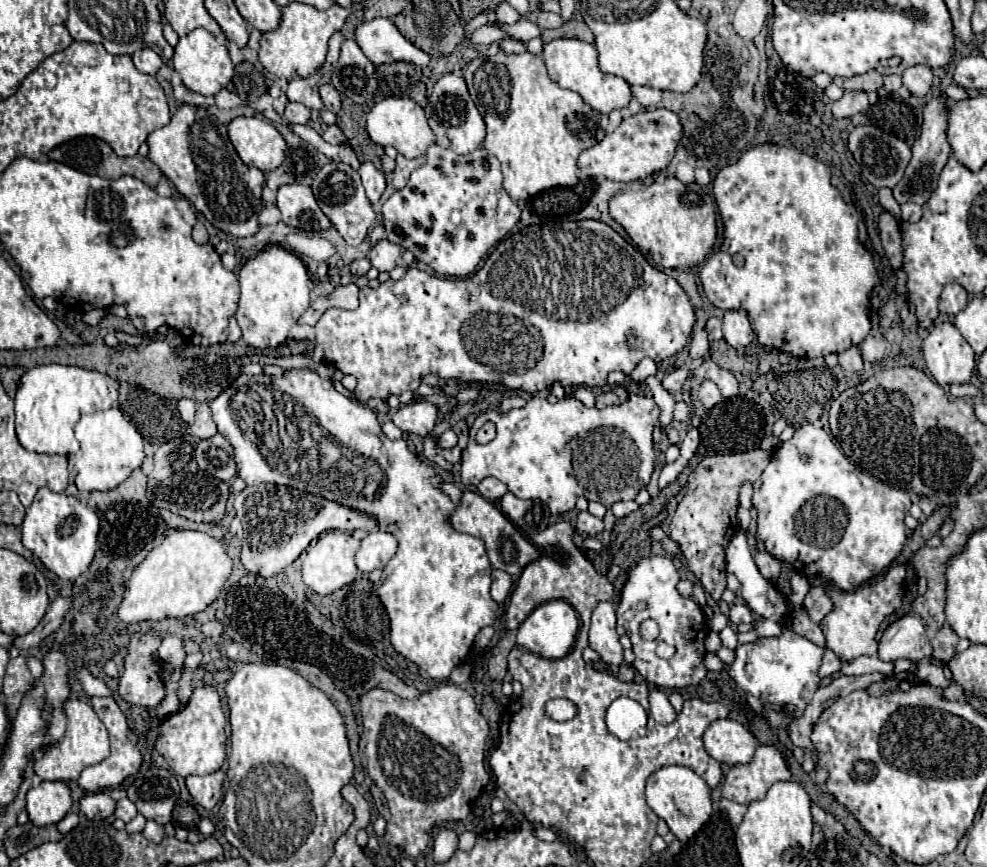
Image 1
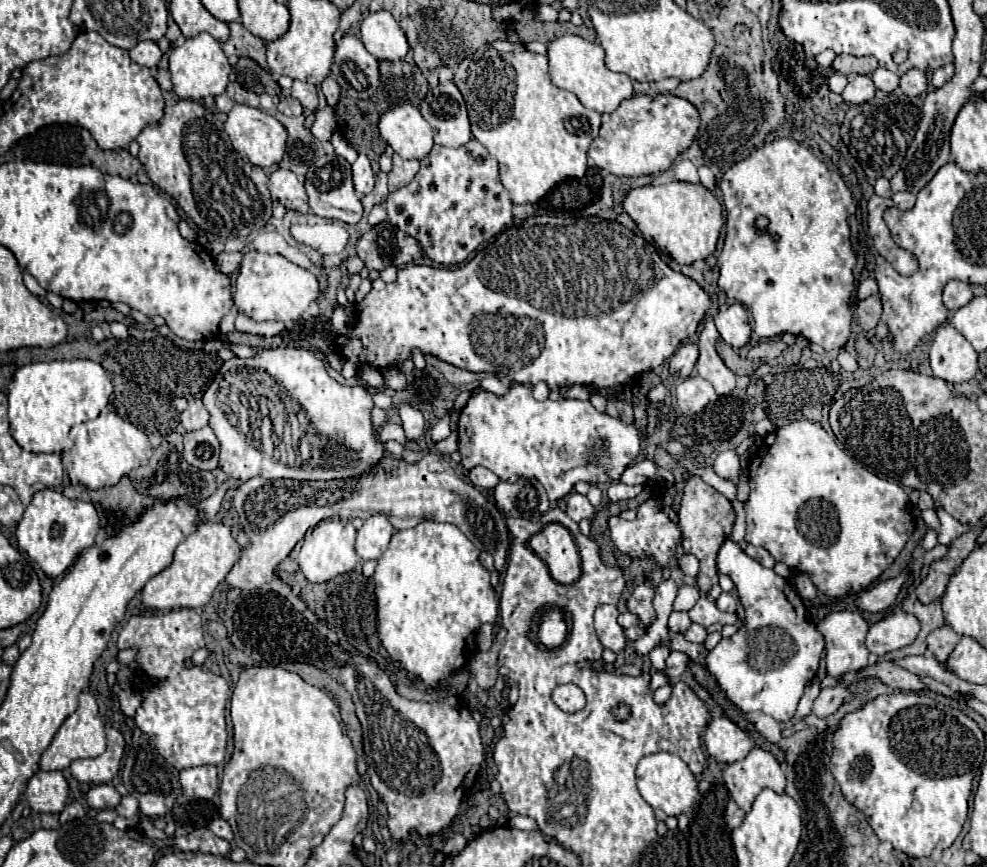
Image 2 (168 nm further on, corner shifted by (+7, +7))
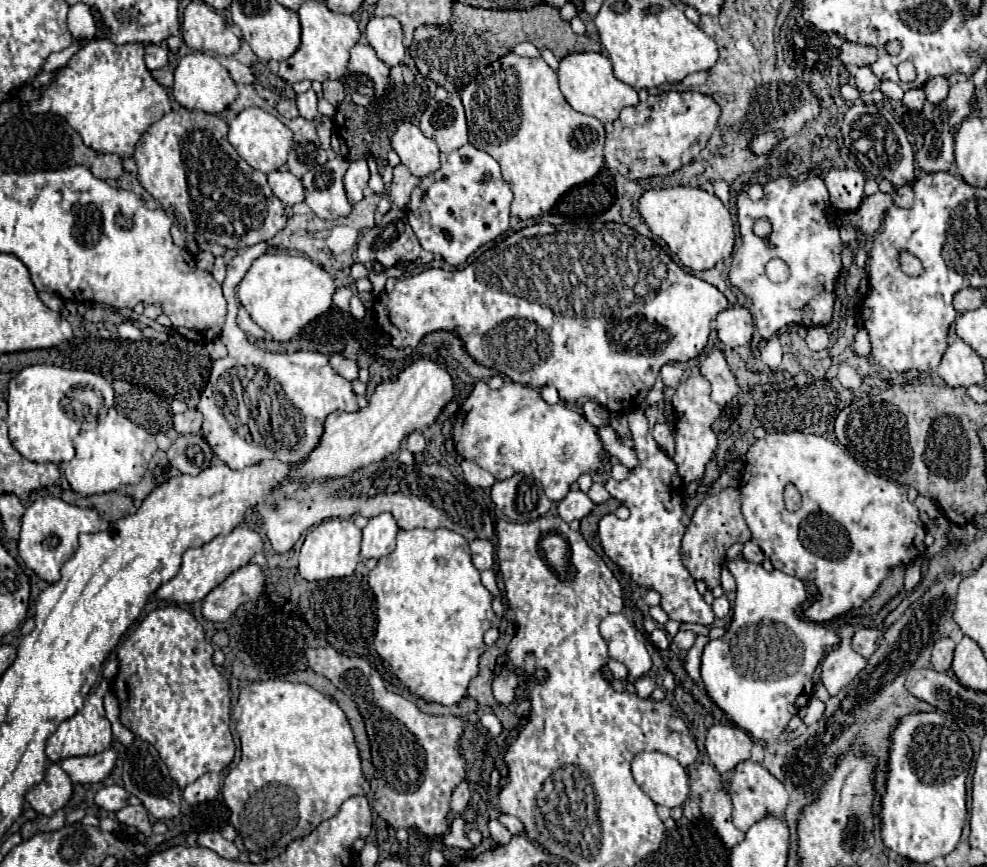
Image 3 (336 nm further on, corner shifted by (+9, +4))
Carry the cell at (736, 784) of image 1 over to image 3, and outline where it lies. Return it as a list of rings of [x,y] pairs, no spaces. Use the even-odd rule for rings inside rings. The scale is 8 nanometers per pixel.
[[[744,760],[734,768],[734,776],[730,780],[730,796],[732,796],[732,804],[734,804],[732,820],[744,832],[768,812],[782,818],[786,804],[788,804],[788,792],[784,790],[784,784],[776,776],[772,776],[764,766],[760,766],[758,762],[752,762],[752,760]]]

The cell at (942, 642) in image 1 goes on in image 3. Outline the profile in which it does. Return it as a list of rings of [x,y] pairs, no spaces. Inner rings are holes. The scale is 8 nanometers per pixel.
[[[940,638],[934,648],[932,648],[932,668],[936,672],[946,672],[950,670],[950,662],[952,662],[952,654],[954,654],[954,640],[952,638]]]

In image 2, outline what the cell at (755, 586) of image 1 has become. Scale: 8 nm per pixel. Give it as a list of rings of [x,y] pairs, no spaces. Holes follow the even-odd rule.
[[[732,539],[720,547],[718,571],[730,575],[744,605],[744,625],[732,635],[722,639],[708,655],[706,667],[716,677],[722,693],[748,713],[764,713],[784,723],[794,717],[796,705],[804,687],[814,679],[824,651],[822,633],[806,621],[804,603],[792,585],[762,567],[756,559],[748,557]]]

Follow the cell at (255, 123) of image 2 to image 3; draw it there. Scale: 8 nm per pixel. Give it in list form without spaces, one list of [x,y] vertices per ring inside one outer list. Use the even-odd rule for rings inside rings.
[[[252,106],[252,108],[242,110],[230,122],[228,142],[234,146],[234,150],[240,154],[240,158],[244,158],[254,170],[268,174],[268,172],[274,172],[286,164],[286,156],[292,148],[292,132],[270,112]]]

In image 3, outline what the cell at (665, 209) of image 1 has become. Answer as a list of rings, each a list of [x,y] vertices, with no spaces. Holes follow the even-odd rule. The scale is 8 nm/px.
[[[692,186],[648,190],[638,200],[638,212],[652,234],[662,238],[670,252],[690,270],[708,270],[716,262],[730,258],[734,246],[734,224],[728,208],[710,192]]]

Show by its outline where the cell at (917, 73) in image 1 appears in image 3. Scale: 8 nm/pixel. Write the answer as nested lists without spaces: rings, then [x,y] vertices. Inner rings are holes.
[[[910,88],[904,92],[904,98],[902,98],[904,106],[910,108],[910,110],[922,110],[924,102],[926,102],[926,94],[922,88]]]

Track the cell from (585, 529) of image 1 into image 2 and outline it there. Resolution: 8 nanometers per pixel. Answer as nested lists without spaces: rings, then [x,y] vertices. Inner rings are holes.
[[[576,491],[570,493],[568,501],[566,501],[566,515],[572,521],[582,521],[582,519],[592,519],[596,513],[596,509],[590,505],[590,501],[586,499],[586,495],[580,495]]]

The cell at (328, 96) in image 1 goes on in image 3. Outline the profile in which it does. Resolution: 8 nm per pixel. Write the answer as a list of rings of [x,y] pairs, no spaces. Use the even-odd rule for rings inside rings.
[[[326,80],[322,84],[322,92],[324,92],[324,98],[332,104],[332,106],[338,106],[342,100],[344,100],[344,88],[342,88],[342,82],[340,80]]]

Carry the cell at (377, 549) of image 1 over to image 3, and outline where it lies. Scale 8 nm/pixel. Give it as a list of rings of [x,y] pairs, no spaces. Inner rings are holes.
[[[384,512],[374,518],[370,518],[368,526],[362,530],[362,558],[382,558],[390,554],[396,546],[396,532],[398,526],[392,518],[392,514]]]

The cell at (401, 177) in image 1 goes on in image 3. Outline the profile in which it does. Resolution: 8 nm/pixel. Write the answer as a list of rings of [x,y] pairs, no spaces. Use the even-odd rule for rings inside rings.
[[[398,164],[394,166],[394,178],[392,178],[392,184],[390,184],[390,200],[398,206],[398,208],[404,208],[408,204],[408,198],[410,198],[410,192],[412,188],[420,182],[420,178],[416,178],[404,164]]]

